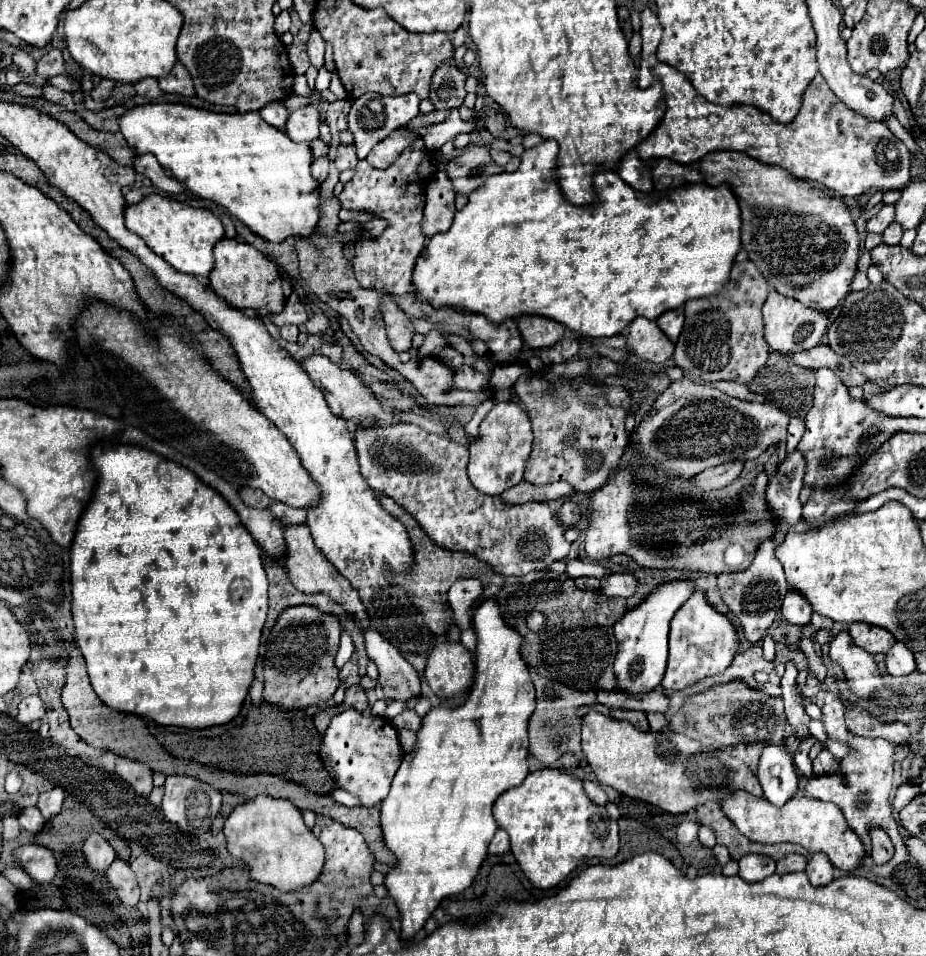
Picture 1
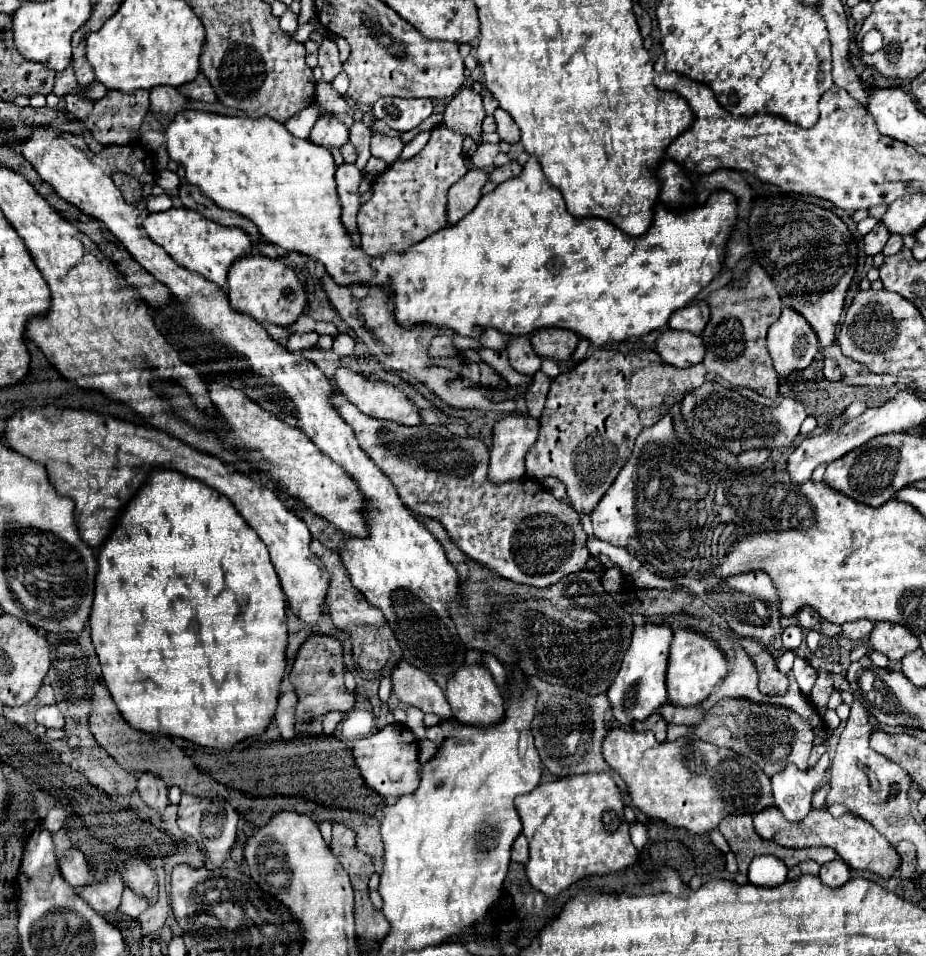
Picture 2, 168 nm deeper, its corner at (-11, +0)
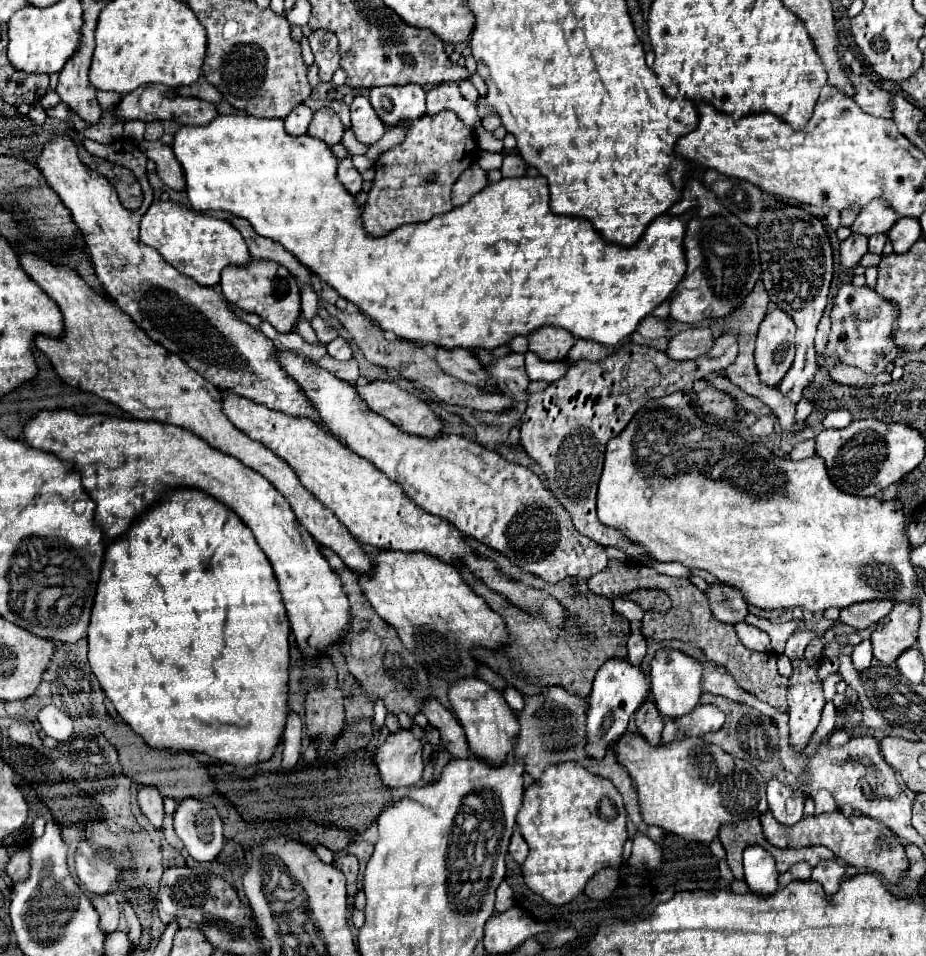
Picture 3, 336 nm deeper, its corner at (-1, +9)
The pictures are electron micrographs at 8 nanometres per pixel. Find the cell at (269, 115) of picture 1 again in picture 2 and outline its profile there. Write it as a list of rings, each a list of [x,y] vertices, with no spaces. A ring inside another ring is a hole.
[[[314,103],[314,105],[302,109],[300,113],[296,113],[292,119],[288,119],[288,121],[286,121],[286,129],[288,129],[294,137],[308,139],[312,127],[314,127],[314,123],[318,121],[320,115],[322,115],[322,113],[320,113],[320,107]]]

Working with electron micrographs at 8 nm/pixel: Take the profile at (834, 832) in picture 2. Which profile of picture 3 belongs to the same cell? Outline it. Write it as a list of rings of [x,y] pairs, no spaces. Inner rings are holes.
[[[840,810],[804,816],[794,826],[784,826],[772,818],[772,812],[764,812],[760,816],[760,824],[764,830],[766,840],[772,846],[778,848],[796,848],[796,846],[810,846],[810,844],[822,844],[830,848],[838,858],[842,858],[846,864],[856,868],[870,868],[878,874],[882,874],[888,882],[898,882],[904,870],[908,868],[908,858],[904,854],[904,844],[880,822],[868,818],[868,816],[844,816]]]

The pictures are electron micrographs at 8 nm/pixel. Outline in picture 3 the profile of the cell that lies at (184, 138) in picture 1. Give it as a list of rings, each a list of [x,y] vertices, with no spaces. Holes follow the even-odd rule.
[[[218,114],[212,122],[208,122],[204,126],[180,126],[174,134],[172,150],[174,150],[174,156],[184,170],[186,194],[188,194],[188,200],[190,200],[194,210],[222,210],[222,212],[232,212],[240,218],[246,218],[260,236],[266,236],[266,238],[280,242],[306,268],[310,268],[326,284],[330,284],[342,298],[352,300],[366,316],[376,320],[382,330],[392,330],[398,338],[404,338],[404,340],[414,340],[414,342],[422,342],[422,344],[436,344],[436,346],[444,346],[444,348],[460,346],[460,348],[492,350],[496,346],[506,344],[516,334],[528,336],[530,332],[534,332],[540,326],[560,326],[578,338],[594,340],[594,342],[604,344],[604,346],[614,346],[622,338],[632,334],[636,330],[636,326],[640,324],[640,320],[646,318],[654,308],[658,308],[676,290],[676,286],[680,284],[680,280],[684,278],[684,272],[686,272],[684,234],[686,234],[688,218],[692,214],[682,214],[680,218],[670,216],[670,214],[662,214],[648,224],[644,236],[638,240],[638,244],[634,244],[630,248],[618,246],[618,244],[606,242],[602,238],[602,234],[592,226],[590,220],[572,218],[572,216],[556,216],[550,210],[550,202],[548,202],[550,190],[548,190],[548,180],[544,176],[502,178],[500,182],[488,184],[484,188],[484,192],[478,192],[476,196],[470,198],[470,202],[466,202],[464,206],[452,208],[448,214],[438,214],[428,222],[400,226],[398,230],[394,230],[382,238],[372,238],[362,228],[362,220],[360,220],[362,210],[354,204],[354,198],[348,192],[344,192],[344,186],[336,178],[338,160],[334,158],[332,150],[324,142],[320,142],[308,134],[304,134],[304,136],[286,134],[282,120],[268,120],[268,118],[240,116],[240,114],[230,114],[230,116]]]

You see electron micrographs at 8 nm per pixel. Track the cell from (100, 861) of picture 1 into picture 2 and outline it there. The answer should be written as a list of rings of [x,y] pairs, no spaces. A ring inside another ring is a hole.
[[[110,869],[106,881],[82,887],[80,897],[84,897],[96,913],[106,915],[106,913],[112,913],[120,907],[122,891],[124,891],[124,885],[122,885],[122,879],[120,879],[118,871]]]

